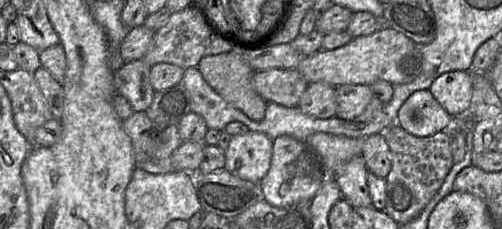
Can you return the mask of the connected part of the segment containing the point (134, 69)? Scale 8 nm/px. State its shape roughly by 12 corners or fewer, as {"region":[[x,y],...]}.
{"region":[[142,59],[114,73],[116,94],[134,112],[154,99],[150,70]]}

